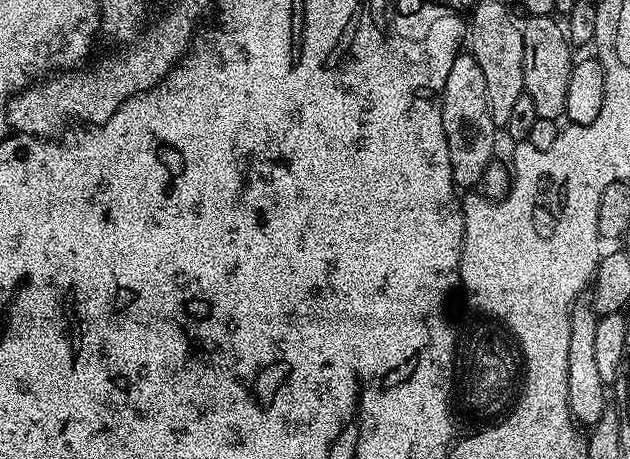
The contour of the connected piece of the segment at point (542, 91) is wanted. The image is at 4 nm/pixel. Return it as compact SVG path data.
M528 16L522 22L523 50L523 92L533 99L533 108L541 119L559 121L565 114L565 99L569 95L569 75L573 64L573 46L564 26L555 22L554 16Z

